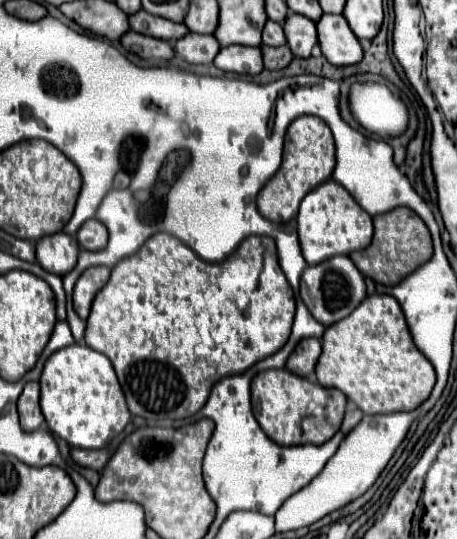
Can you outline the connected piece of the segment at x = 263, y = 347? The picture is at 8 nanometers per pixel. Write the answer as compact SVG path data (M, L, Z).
M159 232L155 236L151 236L141 248L137 254L133 256L127 256L123 258L113 270L111 270L111 278L109 282L103 286L103 290L99 294L95 294L93 298L93 304L91 304L91 314L87 318L87 328L85 328L85 342L89 348L97 350L97 352L103 352L115 372L117 372L117 378L119 378L119 384L123 388L123 394L125 394L125 400L127 400L127 406L129 406L129 412L133 416L141 416L145 420L163 420L163 418L171 418L171 420L177 420L177 418L187 418L187 416L193 416L209 398L209 392L211 392L211 386L215 384L217 378L223 378L223 376L229 376L229 374L239 374L239 372L245 372L249 366L253 366L255 362L275 354L289 338L289 332L291 332L291 324L293 324L293 316L295 316L295 300L293 300L293 290L285 278L285 274L281 272L279 268L279 262L277 262L277 250L275 250L275 242L273 238L269 236L247 236L239 246L237 250L225 258L223 262L205 262L201 260L197 254L193 254L181 240L165 234L165 232Z

